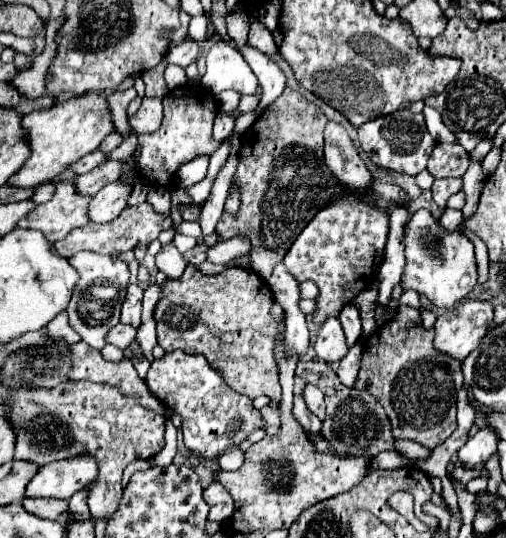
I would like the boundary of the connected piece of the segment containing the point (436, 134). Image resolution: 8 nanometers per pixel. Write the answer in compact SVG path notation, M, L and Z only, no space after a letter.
M425 105L423 110L427 131L436 142L454 143L455 136L449 128L443 123L441 114L430 106Z

